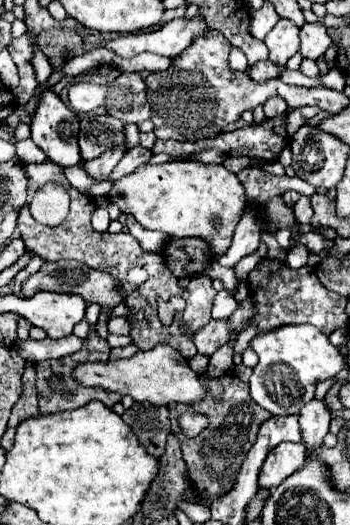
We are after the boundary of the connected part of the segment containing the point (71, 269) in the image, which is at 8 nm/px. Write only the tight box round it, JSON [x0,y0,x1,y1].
[21,260,123,336]

